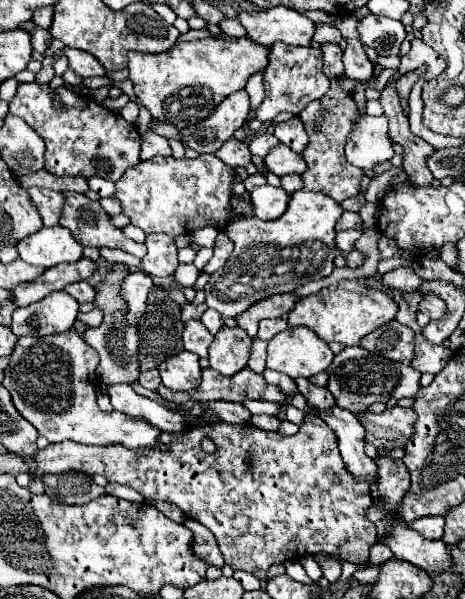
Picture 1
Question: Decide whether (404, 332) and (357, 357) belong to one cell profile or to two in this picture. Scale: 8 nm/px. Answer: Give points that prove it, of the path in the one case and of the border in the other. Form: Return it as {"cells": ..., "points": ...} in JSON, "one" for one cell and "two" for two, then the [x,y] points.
{"cells":"two","points":[[360,345],[362,348],[365,348],[368,352],[373,352],[374,354],[385,356],[390,360],[395,360],[398,362],[410,362]]}

